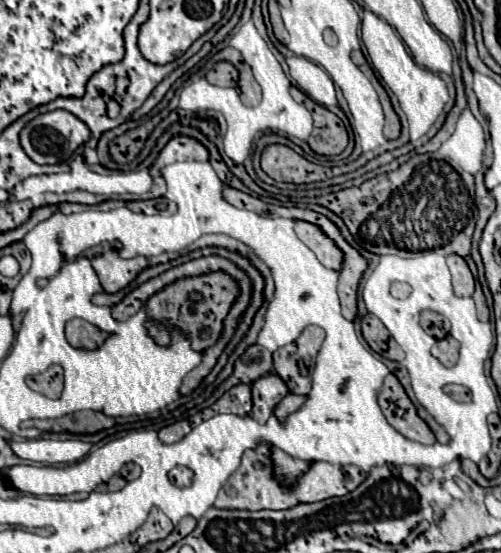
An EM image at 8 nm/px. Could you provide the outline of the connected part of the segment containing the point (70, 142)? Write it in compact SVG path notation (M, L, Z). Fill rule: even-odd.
M56 109L56 111L42 113L42 115L34 117L32 121L28 121L24 125L24 129L20 131L20 145L34 163L54 165L54 163L66 161L76 151L76 147L80 147L82 143L88 141L88 137L90 137L90 133L88 133L88 127L84 125L84 121L80 121L76 115L72 115L64 109Z

